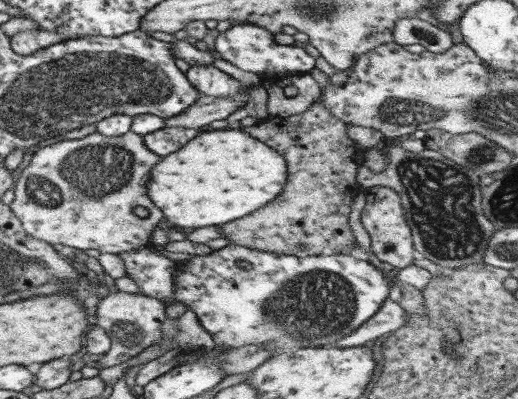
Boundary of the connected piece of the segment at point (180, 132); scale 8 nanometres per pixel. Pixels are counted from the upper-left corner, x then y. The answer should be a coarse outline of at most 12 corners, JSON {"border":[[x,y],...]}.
{"border":[[166,127],[144,137],[159,156],[181,150],[202,130]]}

